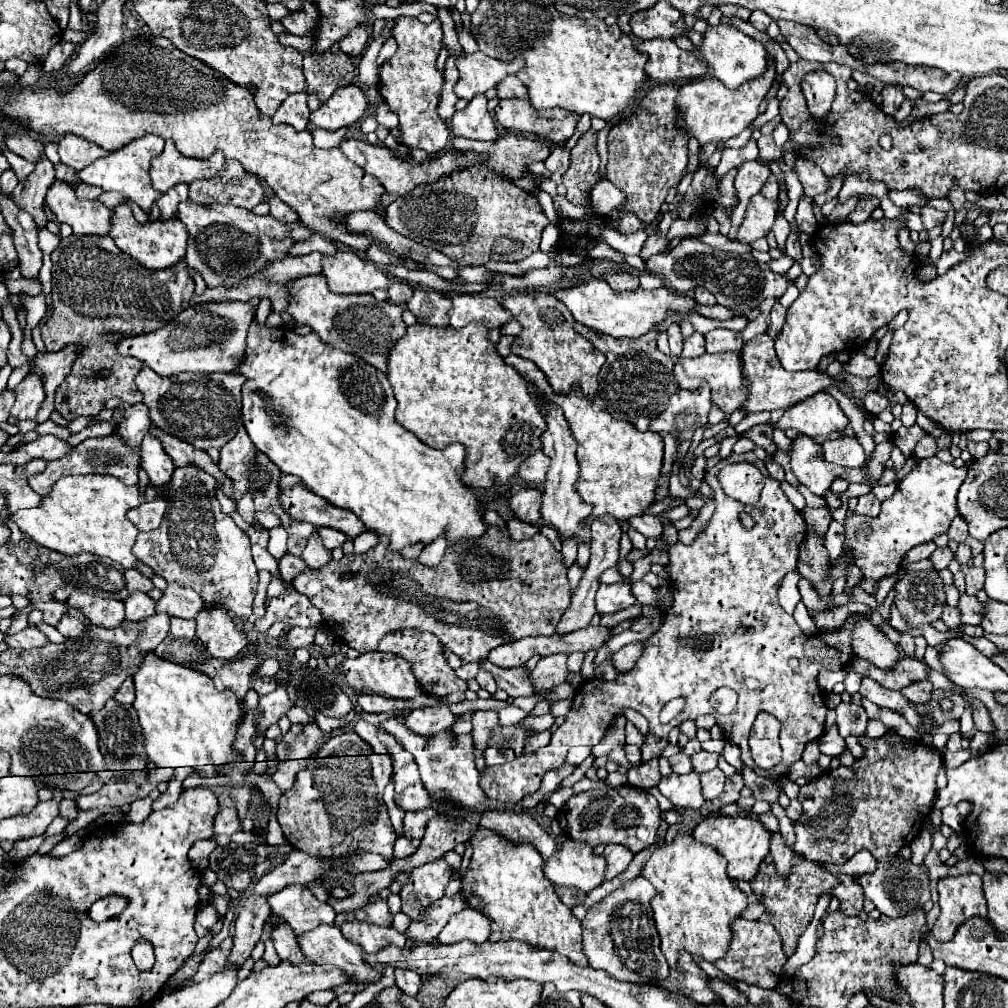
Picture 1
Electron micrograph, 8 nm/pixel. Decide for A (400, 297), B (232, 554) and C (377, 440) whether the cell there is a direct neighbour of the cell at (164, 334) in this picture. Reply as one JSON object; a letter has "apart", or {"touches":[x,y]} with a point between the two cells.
{"A":"apart","B":"apart","C":{"touches":[245,346]}}

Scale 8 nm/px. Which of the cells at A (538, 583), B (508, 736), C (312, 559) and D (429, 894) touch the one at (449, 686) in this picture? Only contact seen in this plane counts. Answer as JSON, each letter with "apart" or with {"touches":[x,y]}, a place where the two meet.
{"A":{"touches":[417,630]},"B":"apart","C":"apart","D":"apart"}

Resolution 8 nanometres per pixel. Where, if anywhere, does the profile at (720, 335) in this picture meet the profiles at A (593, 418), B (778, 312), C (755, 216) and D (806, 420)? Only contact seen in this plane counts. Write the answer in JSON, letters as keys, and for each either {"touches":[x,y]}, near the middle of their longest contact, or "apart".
{"A":"apart","B":"apart","C":"apart","D":"apart"}

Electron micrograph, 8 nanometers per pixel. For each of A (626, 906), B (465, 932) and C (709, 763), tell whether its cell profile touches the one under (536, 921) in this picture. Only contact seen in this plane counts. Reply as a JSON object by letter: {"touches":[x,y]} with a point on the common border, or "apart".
{"A":{"touches":[581,945]},"B":{"touches":[486,915]},"C":"apart"}

